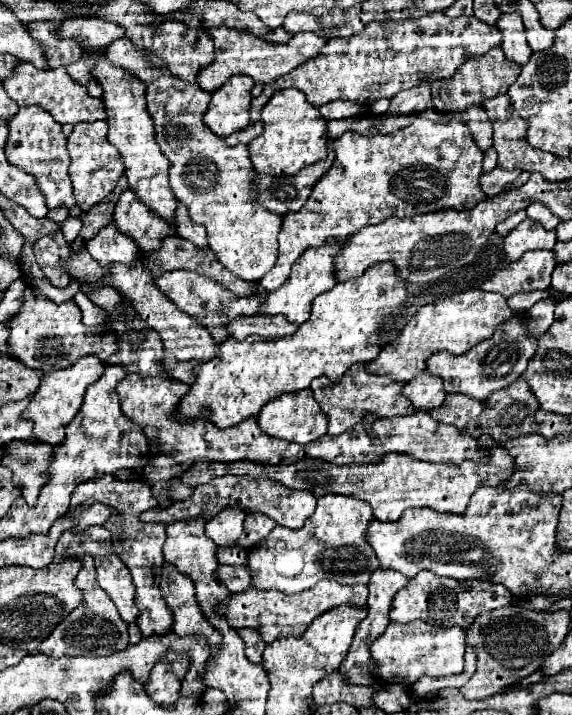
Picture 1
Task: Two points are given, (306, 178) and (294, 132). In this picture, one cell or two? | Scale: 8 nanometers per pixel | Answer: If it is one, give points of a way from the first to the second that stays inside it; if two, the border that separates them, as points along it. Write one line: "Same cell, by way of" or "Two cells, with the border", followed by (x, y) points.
Two cells, with the border (258, 174), (277, 177), (295, 176), (301, 169), (327, 158), (328, 144)

